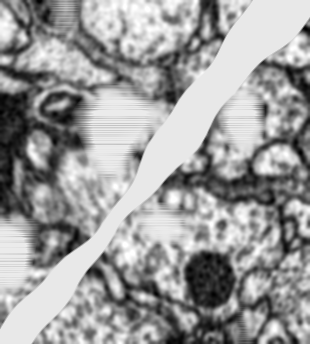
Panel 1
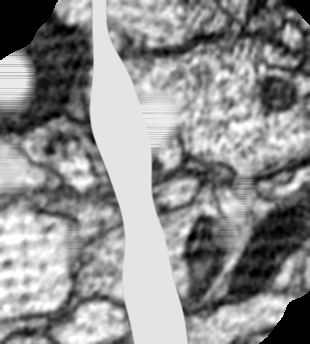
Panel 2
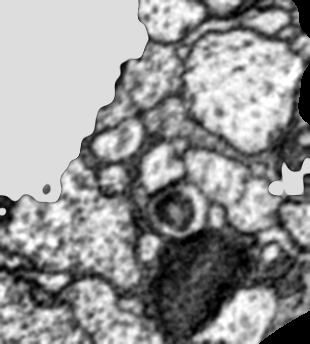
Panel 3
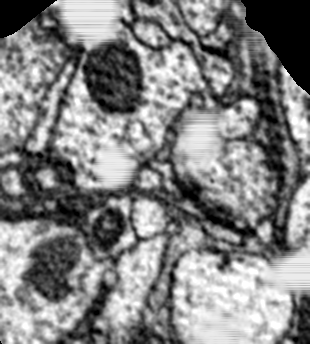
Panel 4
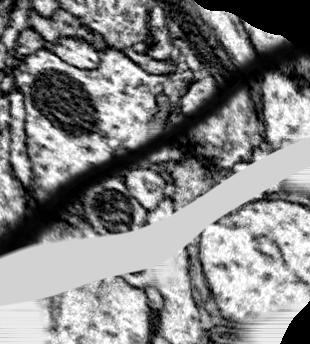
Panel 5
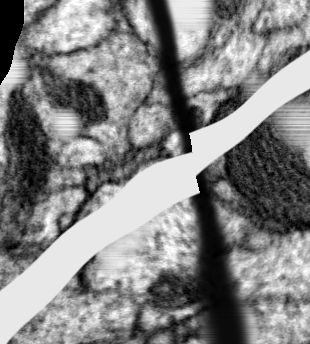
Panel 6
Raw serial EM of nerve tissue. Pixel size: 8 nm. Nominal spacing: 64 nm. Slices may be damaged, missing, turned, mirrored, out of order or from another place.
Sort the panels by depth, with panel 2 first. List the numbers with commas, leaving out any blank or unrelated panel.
2, 6, 3, 1, 5, 4

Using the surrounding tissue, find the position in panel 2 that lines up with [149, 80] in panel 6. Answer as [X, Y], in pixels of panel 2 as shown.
[103, 241]

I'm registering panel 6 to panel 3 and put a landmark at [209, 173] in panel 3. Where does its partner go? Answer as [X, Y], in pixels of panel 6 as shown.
[189, 85]

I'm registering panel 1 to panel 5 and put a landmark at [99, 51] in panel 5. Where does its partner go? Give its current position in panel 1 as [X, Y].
[266, 268]

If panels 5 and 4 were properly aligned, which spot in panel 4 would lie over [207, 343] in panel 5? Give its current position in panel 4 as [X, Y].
[138, 334]

